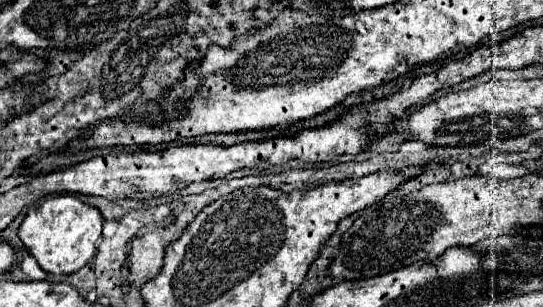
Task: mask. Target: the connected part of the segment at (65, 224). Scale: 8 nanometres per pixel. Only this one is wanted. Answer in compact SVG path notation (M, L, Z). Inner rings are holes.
M72 194L50 196L44 202L32 206L18 228L18 238L36 258L44 272L72 274L88 264L94 256L102 236L102 214L98 208L84 204Z

